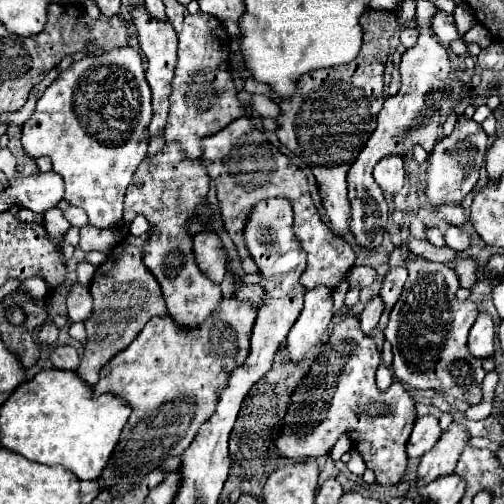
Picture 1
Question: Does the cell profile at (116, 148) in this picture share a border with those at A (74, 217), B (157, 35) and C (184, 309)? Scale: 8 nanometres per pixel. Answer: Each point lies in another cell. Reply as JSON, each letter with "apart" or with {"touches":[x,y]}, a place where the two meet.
{"A":{"touches":[84,210]},"B":{"touches":[150,102]},"C":{"touches":[126,189]}}

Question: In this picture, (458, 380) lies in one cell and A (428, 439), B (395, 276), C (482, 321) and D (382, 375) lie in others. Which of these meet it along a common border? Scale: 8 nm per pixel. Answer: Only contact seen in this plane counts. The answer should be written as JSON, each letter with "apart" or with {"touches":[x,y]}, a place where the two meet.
{"A":"apart","B":{"touches":[402,289]},"C":{"touches":[467,338]},"D":{"touches":[393,373]}}

